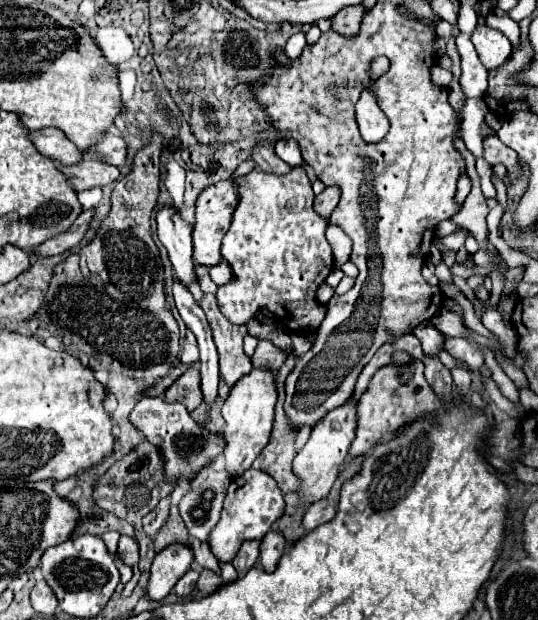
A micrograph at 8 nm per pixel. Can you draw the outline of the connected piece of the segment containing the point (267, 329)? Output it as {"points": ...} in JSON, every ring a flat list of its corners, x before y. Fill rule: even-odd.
{"points":[[250,319,250,321,246,323,246,329,248,329,250,335,254,335,254,337,258,337,258,339,270,339,276,347,284,349,286,353,292,351,292,343,290,343,290,337,288,337,288,329,282,327,282,325,276,325,276,323,272,323,272,325,262,325,260,321]]}

